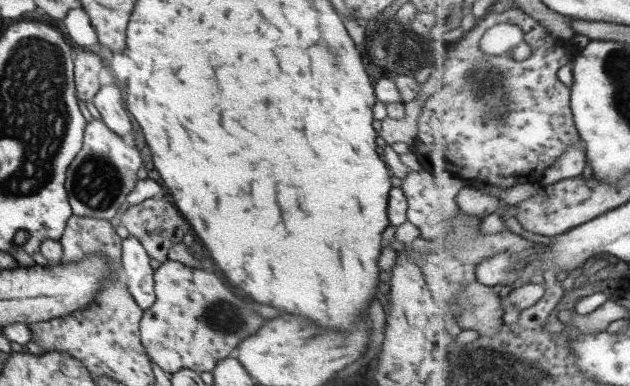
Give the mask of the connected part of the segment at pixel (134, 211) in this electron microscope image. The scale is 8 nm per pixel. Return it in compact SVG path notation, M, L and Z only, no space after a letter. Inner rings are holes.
M148 198L137 205L125 206L121 223L130 235L140 240L148 256L163 263L168 259L168 249L176 242L183 242L183 236L190 230L190 224L176 206L164 198Z

